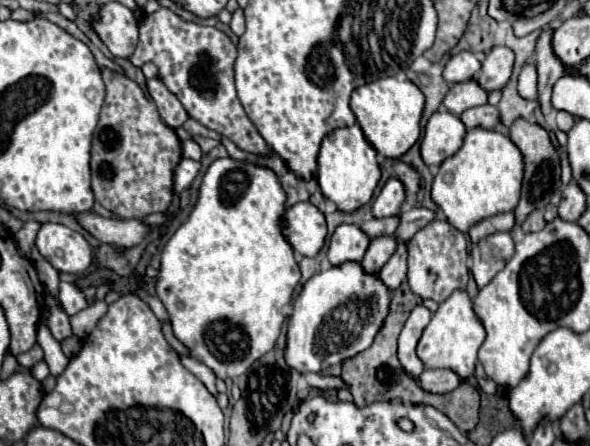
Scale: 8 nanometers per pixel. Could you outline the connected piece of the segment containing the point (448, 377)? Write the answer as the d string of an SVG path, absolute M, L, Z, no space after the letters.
M424 370L422 374L412 376L412 380L428 394L446 394L462 384L450 370Z

